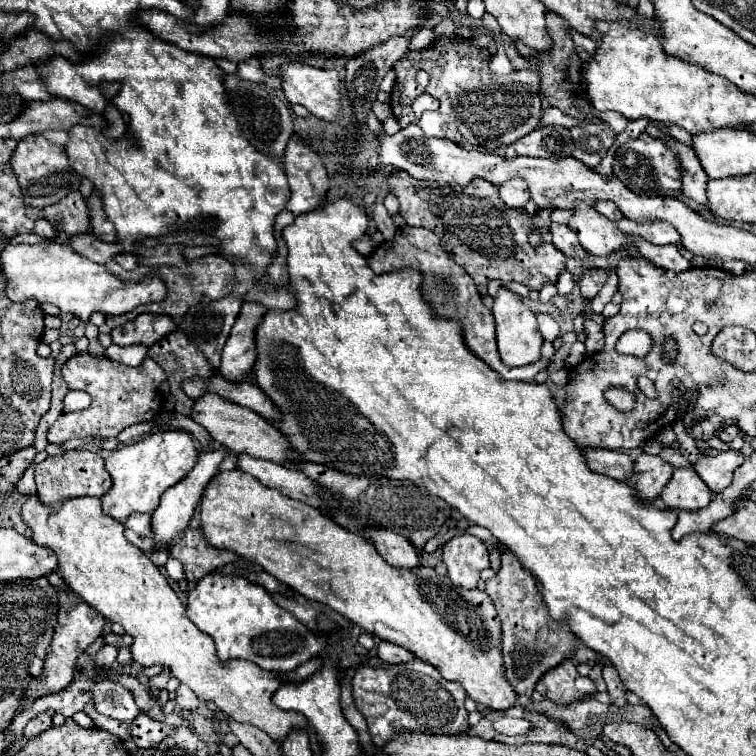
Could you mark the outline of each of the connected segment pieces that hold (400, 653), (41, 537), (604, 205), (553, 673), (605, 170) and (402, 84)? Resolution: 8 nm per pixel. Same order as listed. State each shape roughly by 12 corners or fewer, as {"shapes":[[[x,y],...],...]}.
{"shapes":[[[391,642],[377,646],[377,656],[387,664],[405,664],[415,658]],[[99,498],[23,522],[75,594],[133,636],[131,652],[275,742],[313,732],[273,706],[287,682],[217,662],[159,568]],[[597,202],[595,210],[609,220],[623,218],[613,202]],[[571,660],[549,670],[537,692],[559,706],[595,696]],[[609,150],[605,158],[591,170],[611,178],[613,176],[613,152]],[[435,40],[395,64],[391,110],[429,136],[495,152],[537,128],[537,70],[497,76],[469,40]]]}

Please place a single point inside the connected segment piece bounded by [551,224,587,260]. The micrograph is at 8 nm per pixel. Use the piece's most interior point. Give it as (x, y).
(563, 239)

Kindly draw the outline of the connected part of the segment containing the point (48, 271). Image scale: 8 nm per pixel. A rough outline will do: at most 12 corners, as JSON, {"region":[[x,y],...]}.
{"region":[[63,244],[1,254],[7,296],[79,316],[161,302],[161,278],[123,282]]}

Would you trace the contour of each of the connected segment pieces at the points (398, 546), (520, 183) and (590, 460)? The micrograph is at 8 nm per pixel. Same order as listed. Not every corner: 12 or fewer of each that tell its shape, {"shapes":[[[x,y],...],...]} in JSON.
{"shapes":[[[369,530],[365,538],[389,564],[419,566],[407,538],[389,530]],[[513,178],[499,188],[509,208],[523,208],[529,202],[527,182]],[[581,450],[589,470],[625,482],[633,462],[619,450]]]}

